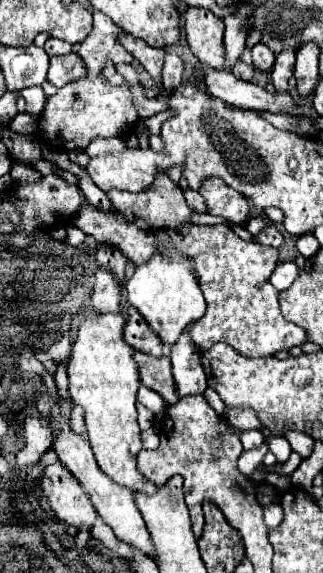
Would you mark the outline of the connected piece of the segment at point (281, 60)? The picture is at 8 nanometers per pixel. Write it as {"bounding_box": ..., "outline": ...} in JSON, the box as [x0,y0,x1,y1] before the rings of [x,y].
{"bounding_box":[270,47,296,91],"outline":[[[286,47],[286,51],[276,55],[276,63],[270,75],[276,91],[288,91],[288,79],[292,77],[294,71],[294,59],[296,59],[296,49],[292,47]]]}

